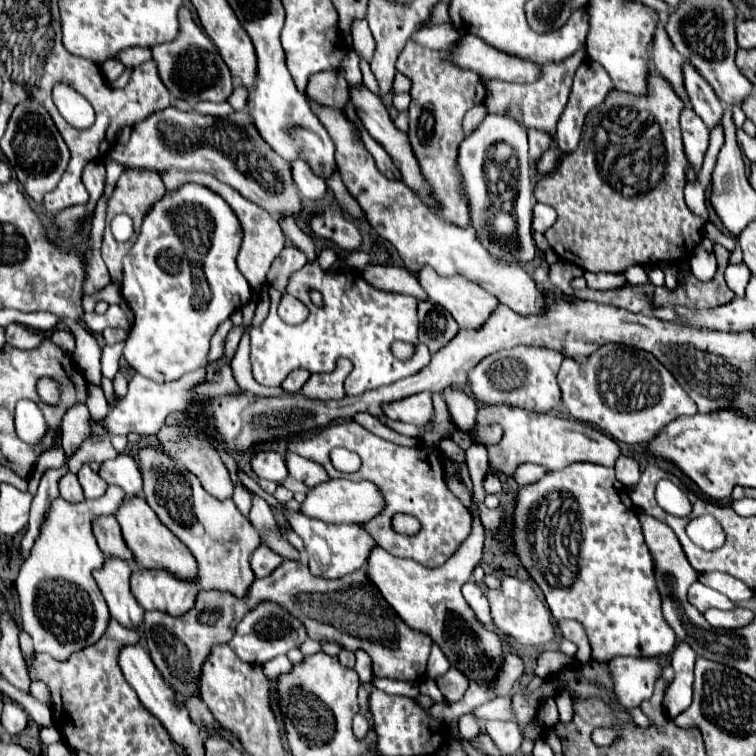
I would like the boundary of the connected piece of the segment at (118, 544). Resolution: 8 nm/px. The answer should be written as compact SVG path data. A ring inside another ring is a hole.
M114 515L94 519L94 535L96 535L98 547L102 549L102 553L106 557L118 557L118 559L124 559L126 563L132 563L134 555L126 547L124 539L122 539L120 525L118 525Z

